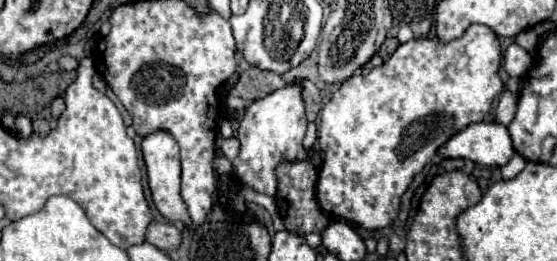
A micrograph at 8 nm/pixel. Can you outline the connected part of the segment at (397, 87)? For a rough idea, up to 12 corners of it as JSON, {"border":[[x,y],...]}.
{"border":[[488,26],[400,44],[320,114],[324,212],[384,230],[504,90]]}

